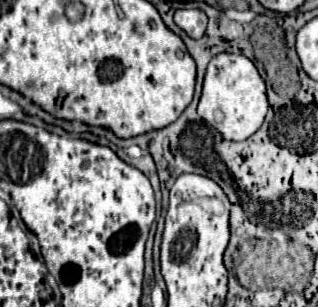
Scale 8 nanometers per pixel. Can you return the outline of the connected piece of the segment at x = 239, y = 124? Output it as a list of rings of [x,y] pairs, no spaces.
[[[227,52],[217,54],[207,66],[197,114],[201,120],[205,120],[217,132],[221,132],[225,140],[235,142],[247,140],[261,128],[265,114],[269,110],[265,90],[267,90],[265,82],[249,58],[245,58],[243,54],[227,54]]]

